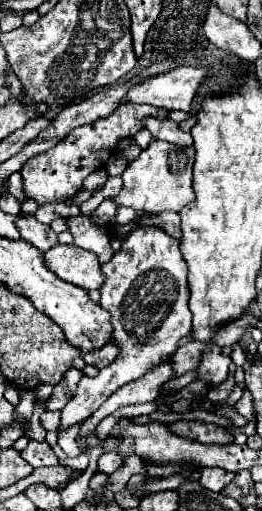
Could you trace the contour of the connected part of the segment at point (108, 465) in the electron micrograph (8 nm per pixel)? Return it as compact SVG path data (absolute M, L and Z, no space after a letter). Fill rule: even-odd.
M102 453L100 459L98 459L98 471L104 471L106 475L114 473L118 467L122 467L124 463L124 457L122 455L108 455L108 453Z

